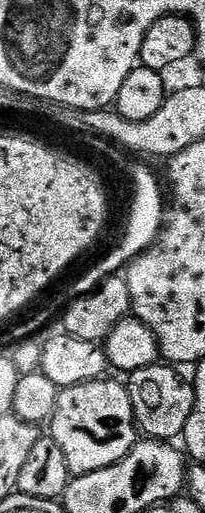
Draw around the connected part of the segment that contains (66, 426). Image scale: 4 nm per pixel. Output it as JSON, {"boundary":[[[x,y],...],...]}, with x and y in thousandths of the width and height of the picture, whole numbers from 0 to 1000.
{"boundary":[[[522,743],[420,745],[288,762],[278,795],[239,825],[239,850],[278,858],[351,926],[473,920],[571,904],[668,860],[659,805],[620,754],[595,743]]]}

